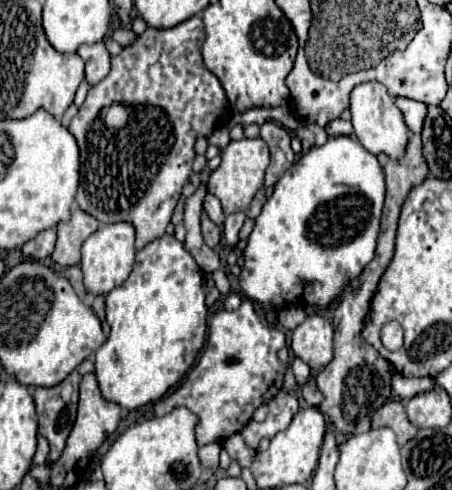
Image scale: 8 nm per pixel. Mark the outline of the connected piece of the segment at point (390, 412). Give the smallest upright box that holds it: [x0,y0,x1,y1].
[373,400,417,446]

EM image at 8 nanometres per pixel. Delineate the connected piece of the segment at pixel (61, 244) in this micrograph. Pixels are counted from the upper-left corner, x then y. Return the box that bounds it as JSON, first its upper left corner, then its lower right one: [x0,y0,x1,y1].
[51,204,99,266]

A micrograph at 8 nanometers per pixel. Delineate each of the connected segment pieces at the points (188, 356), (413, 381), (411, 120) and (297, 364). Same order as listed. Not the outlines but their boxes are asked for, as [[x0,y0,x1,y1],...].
[[95,234,207,410],[393,374,435,398],[395,98,427,134],[291,358,311,386]]

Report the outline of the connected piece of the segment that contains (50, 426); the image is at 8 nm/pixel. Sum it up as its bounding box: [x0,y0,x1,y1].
[33,376,77,462]

